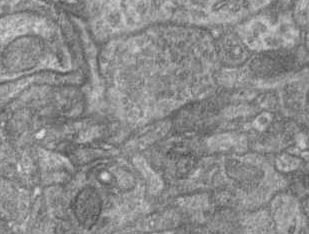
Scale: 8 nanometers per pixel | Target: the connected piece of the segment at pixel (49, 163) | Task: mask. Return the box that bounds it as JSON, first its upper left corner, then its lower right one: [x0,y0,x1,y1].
[30,145,77,189]

